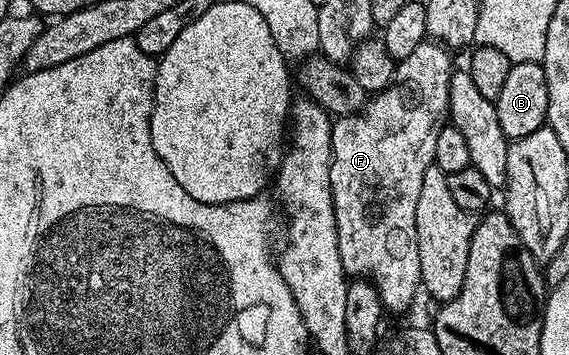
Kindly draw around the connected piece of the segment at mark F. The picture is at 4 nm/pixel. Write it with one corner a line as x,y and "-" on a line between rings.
426,40
419,44
419,48
415,48
415,52
411,52
411,56
400,59
396,63
395,69
393,71
393,79
391,84
386,90
380,90
375,95
372,95
366,101
365,107
360,110
357,114
348,114
342,118
337,118
333,123
333,131
331,132
331,164
329,165
329,175
331,176
331,192
333,193
333,215
335,216
335,228
337,229
337,247
339,248
339,260
343,264
346,275
356,276
361,280
368,280
372,282
374,288
379,292
381,297
382,307
386,311
389,310
405,310
413,302
413,297
416,296
417,290
419,294
419,287
421,286
421,269
419,268
419,240
417,239
417,233
415,232
415,208
419,204
419,191
423,189
423,175
427,172
427,168
433,165
433,157
435,156
435,139
439,137
439,132
443,127
449,122
449,88
451,86
451,76
455,69
455,63
452,62
450,51
446,47
442,46
440,42
434,42
432,40

